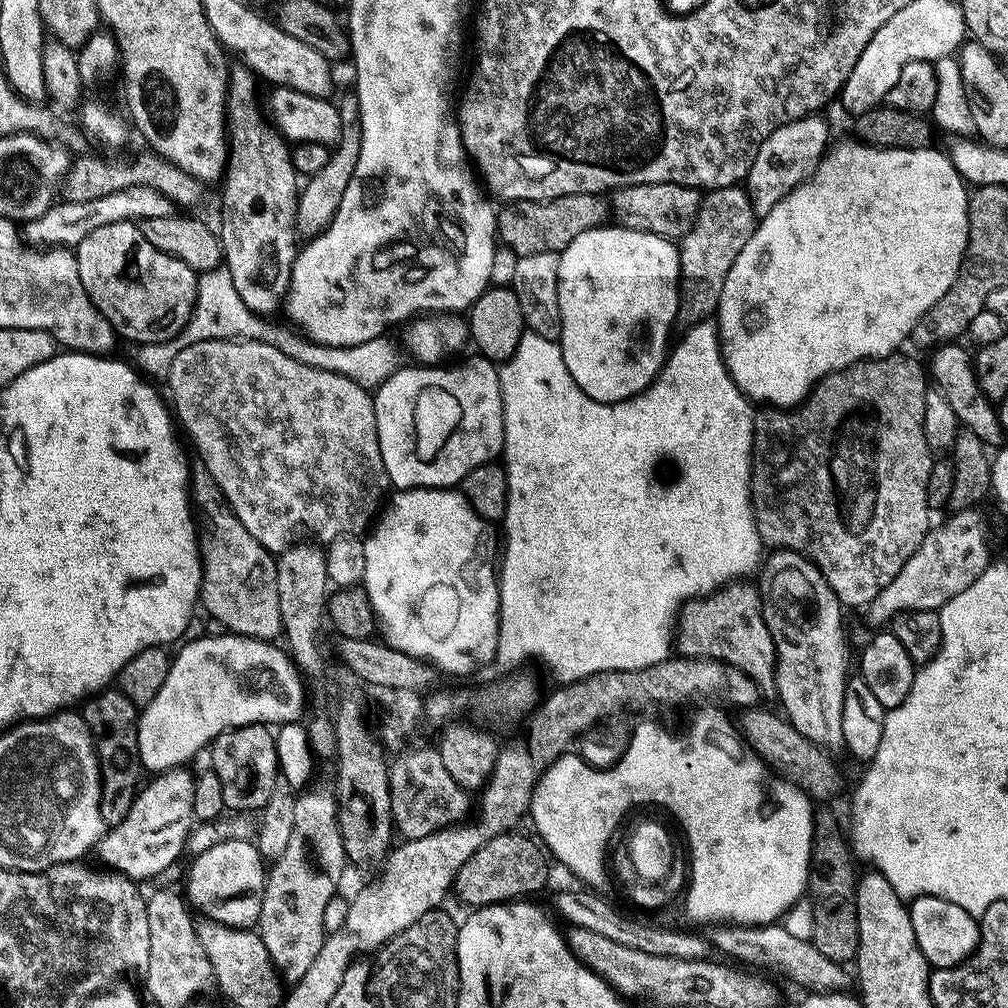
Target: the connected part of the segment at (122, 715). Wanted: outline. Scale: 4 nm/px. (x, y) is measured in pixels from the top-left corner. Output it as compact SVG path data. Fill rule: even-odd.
M109 686L82 704L86 726L92 731L96 745L96 757L100 763L100 816L105 825L114 826L130 814L130 806L136 800L141 787L142 769L138 754L138 705L130 702L119 687Z

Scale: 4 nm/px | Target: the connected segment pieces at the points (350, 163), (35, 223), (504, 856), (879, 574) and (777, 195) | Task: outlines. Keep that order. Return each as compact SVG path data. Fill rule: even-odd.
M348 92L337 103L339 110L339 138L336 147L331 151L330 162L316 174L309 177L307 184L301 189L296 207L296 231L304 238L320 235L333 218L338 206L341 204L342 195L349 186L350 178L353 177L354 167L358 164L358 156L361 153L361 116L360 103L355 93Z
M130 186L126 190L114 190L114 194L106 194L103 198L90 198L90 202L74 202L64 200L52 205L52 208L42 214L42 218L27 221L22 236L32 246L75 246L86 238L98 226L110 226L114 222L131 220L139 222L150 218L170 218L177 215L177 205L166 198L166 194L158 194L150 186Z
M515 831L505 832L502 836L490 838L486 846L479 848L458 870L454 896L456 892L462 903L472 904L468 906L478 909L488 904L502 904L517 898L528 898L533 895L531 892L542 891L544 883L548 880L549 857L535 839L527 840L524 836L516 835Z
M900 355L879 356L877 360L859 360L857 364L832 372L817 382L803 404L791 410L764 406L752 418L752 517L760 535L761 545L772 550L789 548L792 552L801 552L807 560L813 560L826 578L830 590L834 590L841 605L848 610L860 607L863 609L872 603L883 588L894 582L898 570L902 570L906 558L914 554L914 550L922 542L930 527L926 486L930 478L934 452L928 447L922 426L922 414L926 414L926 394L930 380L926 375L925 365L923 368L918 361Z
M812 113L784 123L759 147L746 177L746 191L757 217L765 216L804 180L812 176L826 153L830 128L821 113Z

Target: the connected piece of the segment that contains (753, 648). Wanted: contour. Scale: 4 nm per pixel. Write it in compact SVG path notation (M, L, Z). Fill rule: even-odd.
M729 582L722 588L687 601L678 613L674 648L694 660L719 660L744 672L761 690L771 689L776 675L776 644L762 618L760 594L755 583Z

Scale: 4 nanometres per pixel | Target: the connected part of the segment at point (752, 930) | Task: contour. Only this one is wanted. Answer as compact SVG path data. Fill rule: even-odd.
M721 922L715 926L709 927L706 932L706 939L709 945L721 948L730 956L734 956L735 961L744 962L746 960L752 962L758 960L768 964L774 964L778 969L785 972L796 983L802 987L808 988L812 992L838 992L849 987L850 976L846 971L845 965L836 964L830 958L826 958L826 954L822 954L813 946L811 939L803 940L794 934L790 934L785 930L783 923L775 924L765 923L748 923L729 924Z

